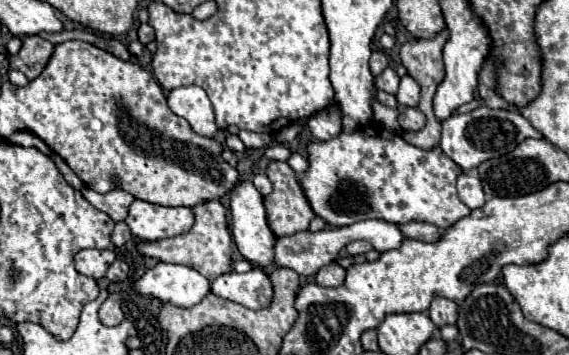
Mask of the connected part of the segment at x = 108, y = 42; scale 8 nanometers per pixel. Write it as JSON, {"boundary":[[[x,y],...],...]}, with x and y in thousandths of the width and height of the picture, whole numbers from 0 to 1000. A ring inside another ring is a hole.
{"boundary":[[[125,82],[125,87],[111,87],[111,93],[69,93],[72,104],[79,104],[83,115],[90,115],[93,127],[100,121],[111,121],[111,115],[125,115],[125,110],[142,110],[142,115],[153,115],[160,127],[170,127],[192,149],[199,149],[202,161],[216,166],[216,172],[227,172],[230,166],[230,149],[223,138],[223,127],[216,127],[213,115],[199,110],[199,104],[181,104],[181,99],[170,99],[163,87],[135,87],[135,82]]]}

